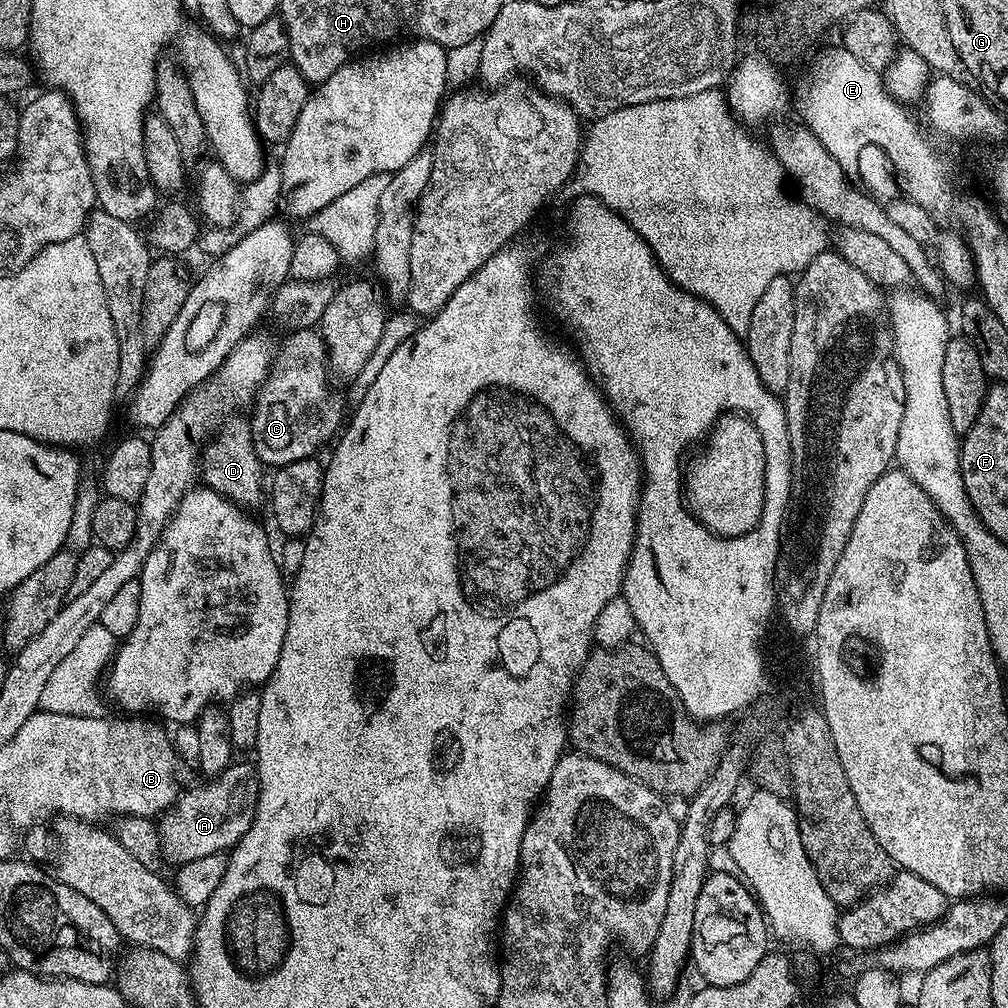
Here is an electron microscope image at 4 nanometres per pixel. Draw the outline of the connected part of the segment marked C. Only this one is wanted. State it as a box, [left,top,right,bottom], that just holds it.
[250,328,346,469]

